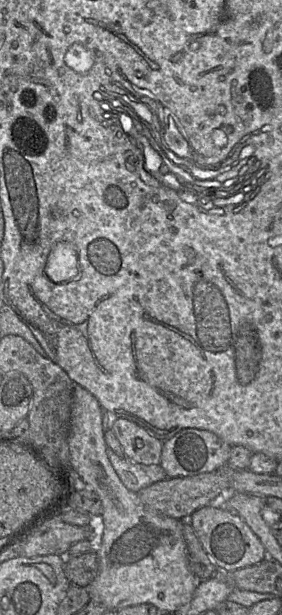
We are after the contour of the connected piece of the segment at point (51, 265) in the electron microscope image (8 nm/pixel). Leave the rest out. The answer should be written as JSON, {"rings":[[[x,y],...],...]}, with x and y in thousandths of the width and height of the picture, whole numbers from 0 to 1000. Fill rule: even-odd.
{"rings":[[[238,393],[191,398],[170,415],[160,446],[195,460],[223,460],[255,454],[280,441],[273,408]]]}

